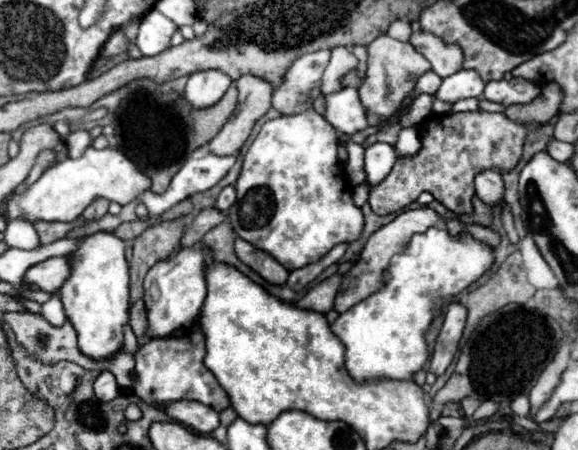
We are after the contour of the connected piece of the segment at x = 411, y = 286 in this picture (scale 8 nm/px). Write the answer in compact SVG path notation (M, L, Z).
M431 227L425 233L413 235L403 249L403 253L395 255L385 271L385 283L379 291L369 295L367 299L359 301L355 307L345 311L337 317L331 325L331 331L341 339L345 345L345 369L353 381L381 381L381 379L395 379L395 381L413 381L413 375L423 369L429 359L425 335L437 315L441 315L441 307L445 299L459 295L469 285L479 281L495 263L493 249L475 239L469 233L451 235L447 229Z

